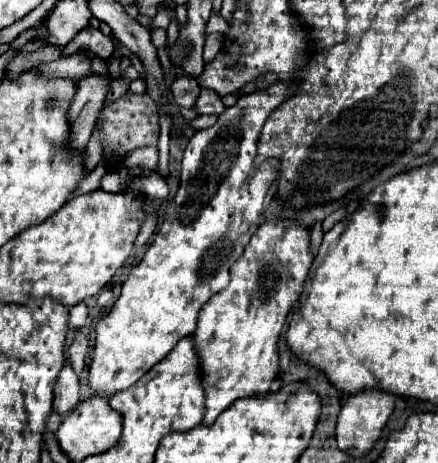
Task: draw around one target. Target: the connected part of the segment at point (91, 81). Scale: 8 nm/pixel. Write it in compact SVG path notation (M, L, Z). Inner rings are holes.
M87 75L79 79L77 95L69 109L69 121L73 121L71 129L71 147L73 151L83 151L89 135L95 127L95 121L105 105L105 95L111 87L111 75Z

